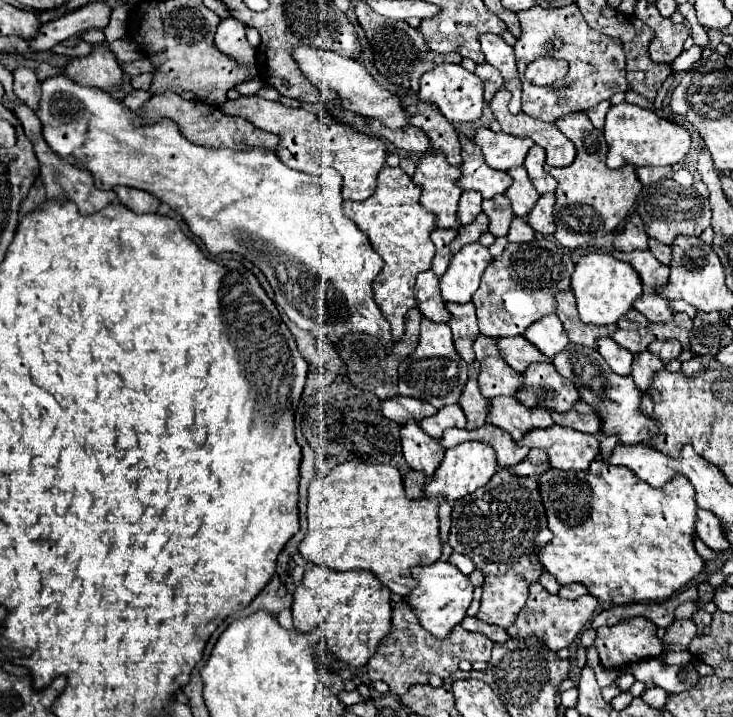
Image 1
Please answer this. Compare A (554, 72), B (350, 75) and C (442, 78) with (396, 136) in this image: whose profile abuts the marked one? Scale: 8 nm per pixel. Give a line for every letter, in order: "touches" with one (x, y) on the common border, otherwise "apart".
A: apart
B: touches (392, 128)
C: apart

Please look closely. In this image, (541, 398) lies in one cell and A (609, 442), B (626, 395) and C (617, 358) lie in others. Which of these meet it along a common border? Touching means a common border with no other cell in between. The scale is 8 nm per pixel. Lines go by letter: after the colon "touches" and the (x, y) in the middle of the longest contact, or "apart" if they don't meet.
A: apart
B: touches (567, 378)
C: apart

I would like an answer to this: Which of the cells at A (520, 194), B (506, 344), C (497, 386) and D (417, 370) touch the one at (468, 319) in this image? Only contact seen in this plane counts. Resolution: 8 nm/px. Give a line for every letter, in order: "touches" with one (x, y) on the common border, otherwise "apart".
A: apart
B: apart
C: touches (472, 348)
D: touches (454, 345)

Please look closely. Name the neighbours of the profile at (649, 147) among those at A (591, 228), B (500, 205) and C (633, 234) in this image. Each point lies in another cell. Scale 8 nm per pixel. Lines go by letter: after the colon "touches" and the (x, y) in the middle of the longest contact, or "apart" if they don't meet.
A: touches (607, 151)
B: apart
C: apart

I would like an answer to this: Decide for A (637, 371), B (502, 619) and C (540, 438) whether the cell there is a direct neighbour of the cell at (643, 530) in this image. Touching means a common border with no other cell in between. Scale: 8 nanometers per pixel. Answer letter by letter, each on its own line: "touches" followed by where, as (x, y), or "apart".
A: apart
B: touches (546, 524)
C: touches (574, 470)

